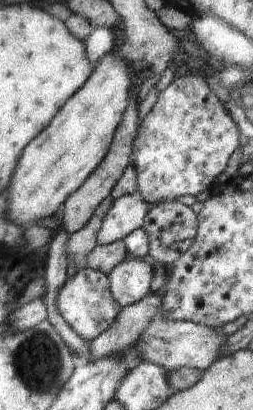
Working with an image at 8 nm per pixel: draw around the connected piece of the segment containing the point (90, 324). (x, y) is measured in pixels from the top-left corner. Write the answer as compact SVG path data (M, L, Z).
M89 266L78 269L75 276L65 280L65 284L61 286L57 294L56 303L57 312L61 314L61 318L69 324L73 332L79 334L83 340L89 341L97 338L103 331L109 330L109 326L112 326L122 310L109 292L108 274L93 270Z

